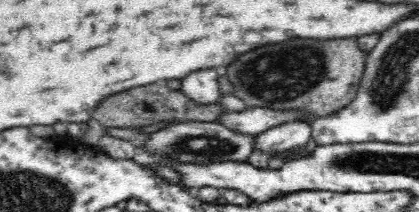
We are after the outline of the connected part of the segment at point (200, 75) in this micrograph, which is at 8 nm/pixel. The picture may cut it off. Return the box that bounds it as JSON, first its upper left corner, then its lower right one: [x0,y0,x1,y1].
[179,70,221,106]

